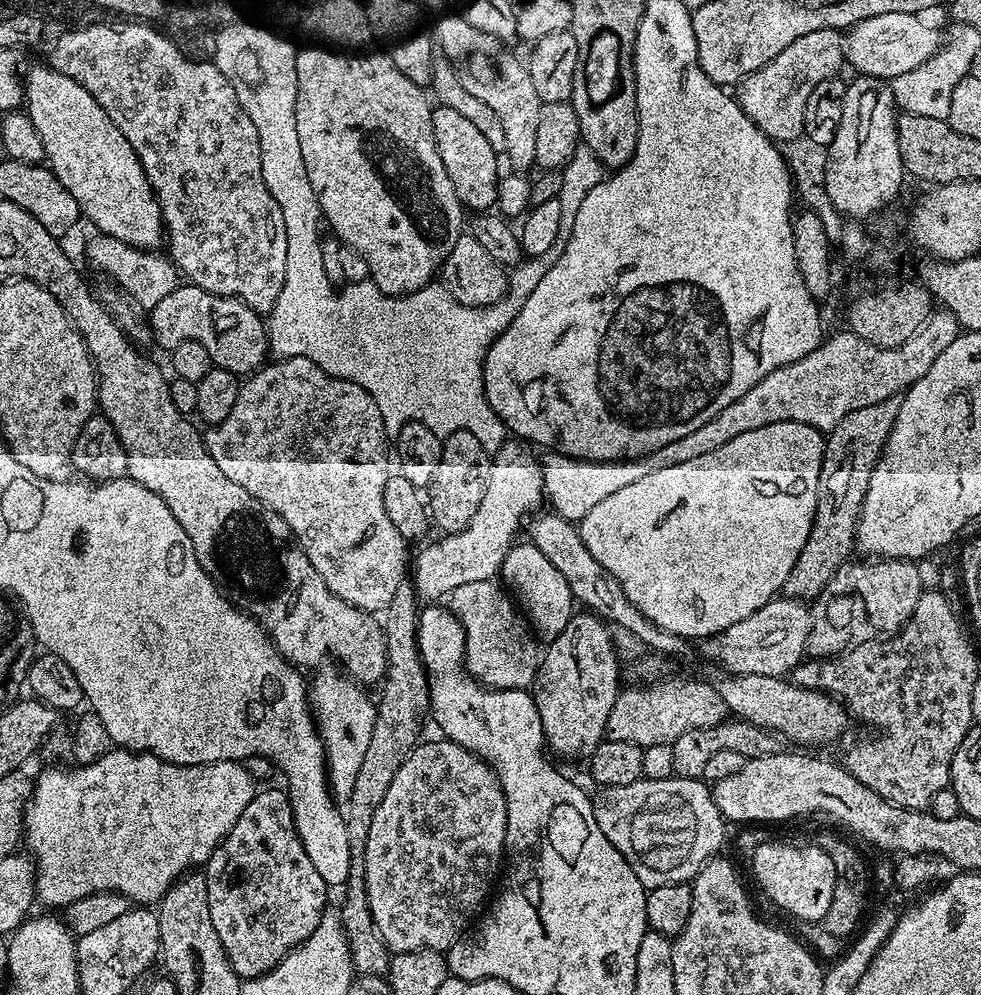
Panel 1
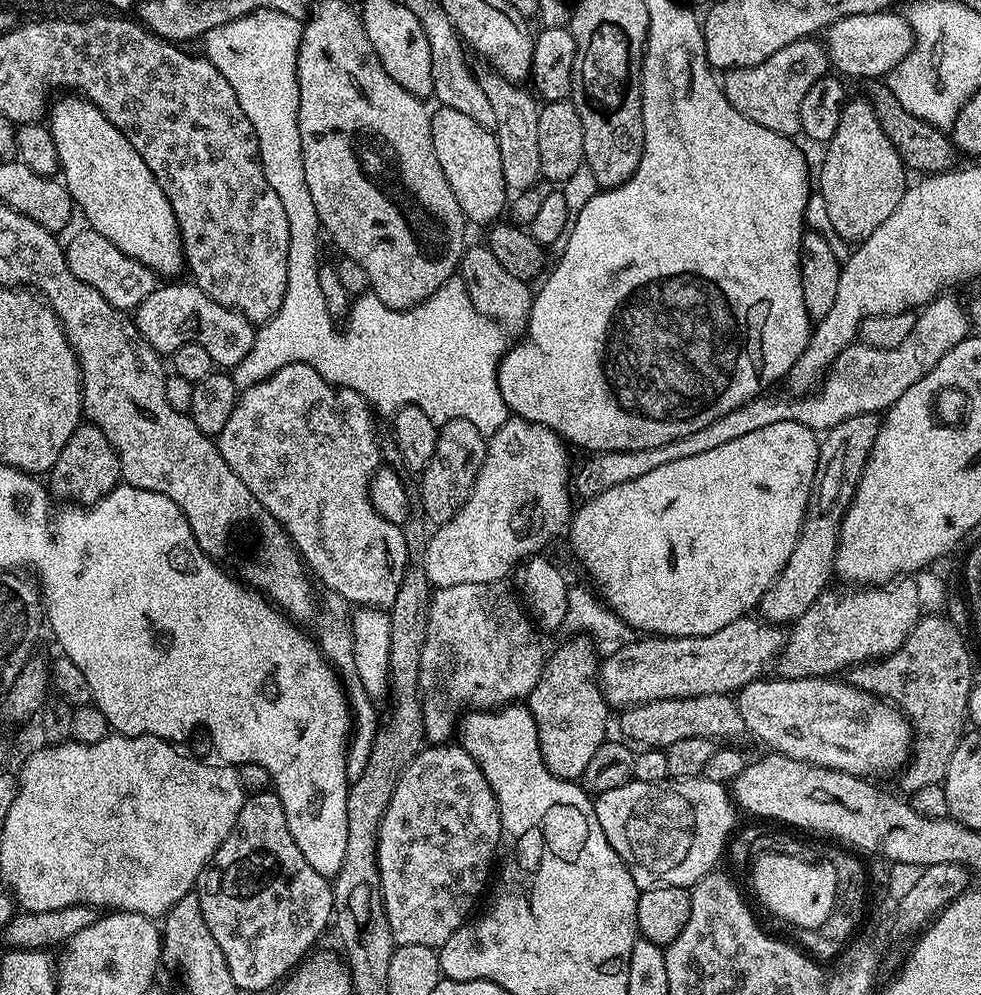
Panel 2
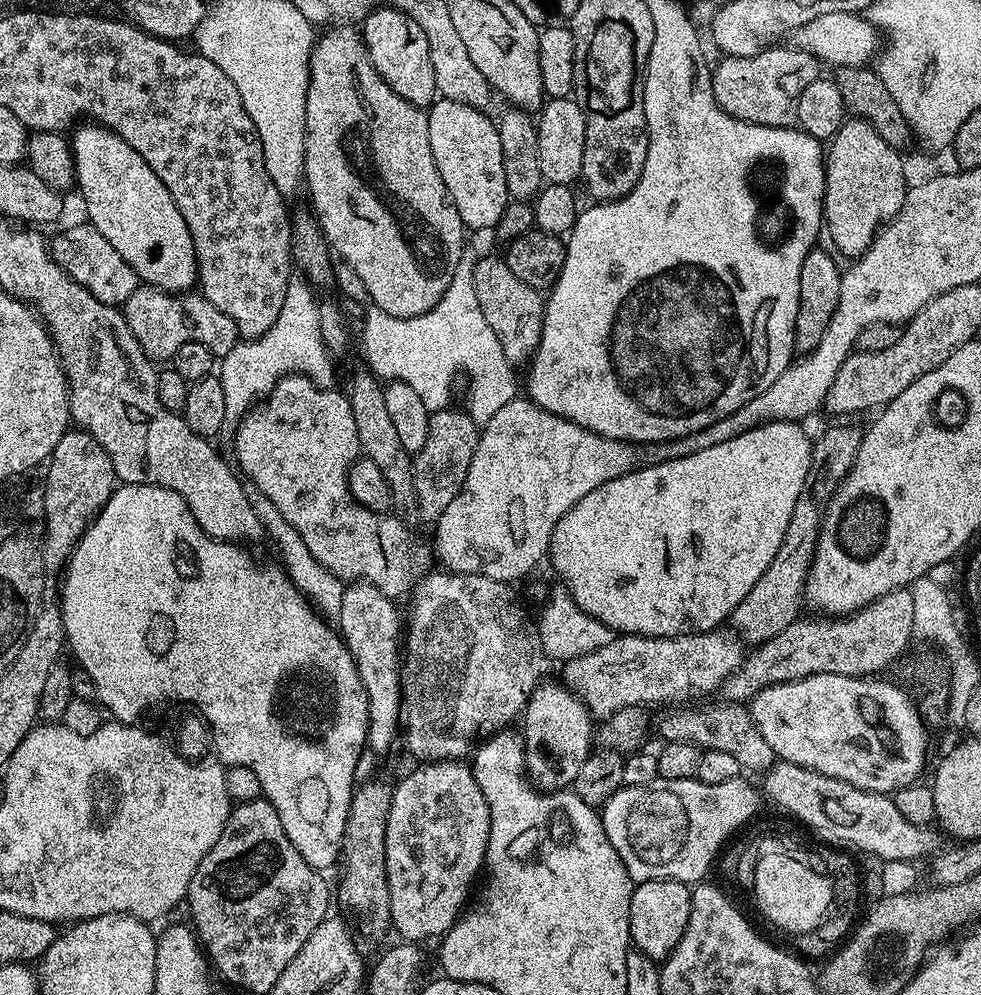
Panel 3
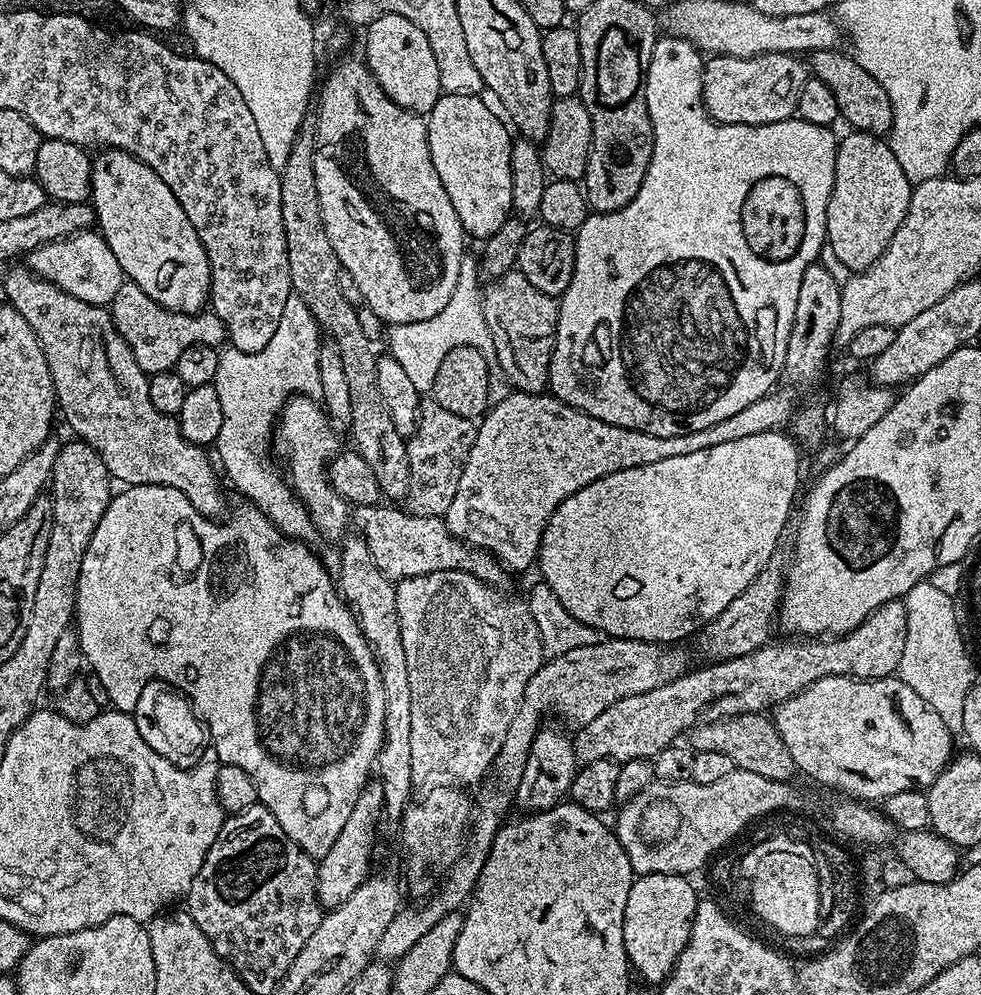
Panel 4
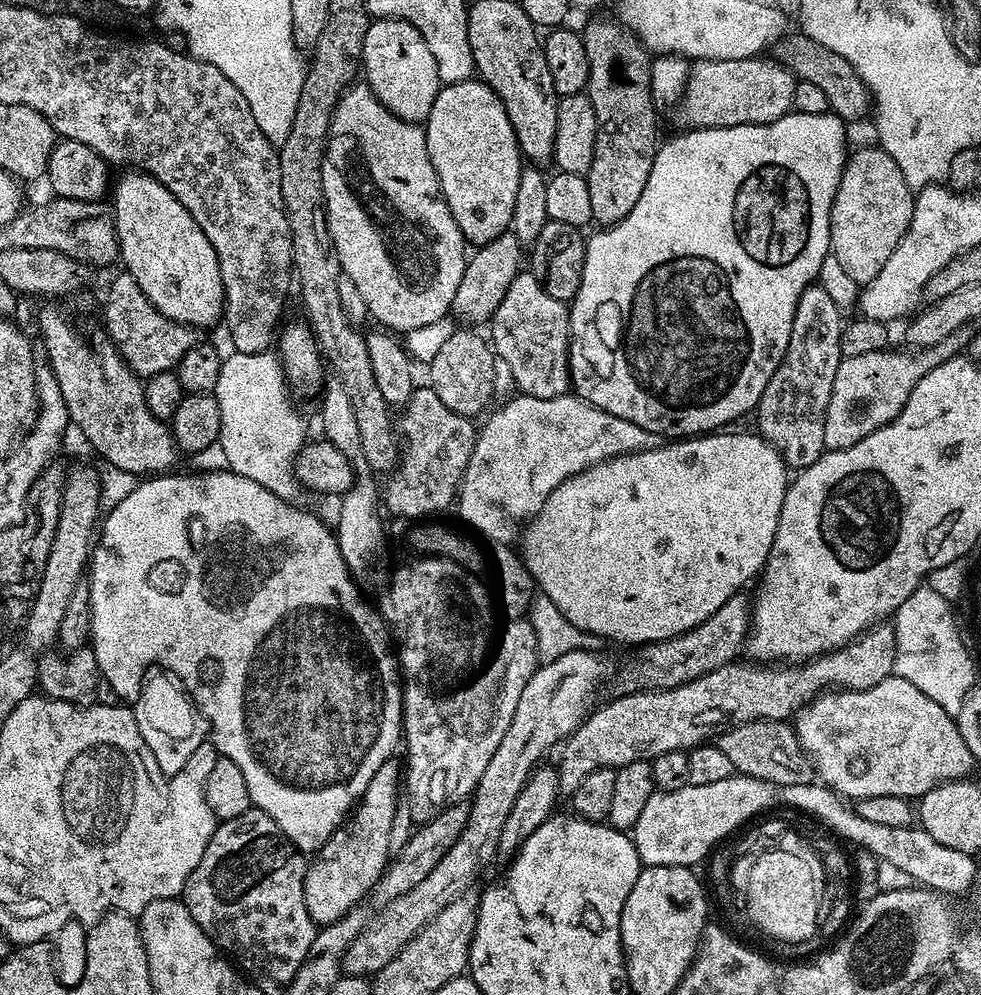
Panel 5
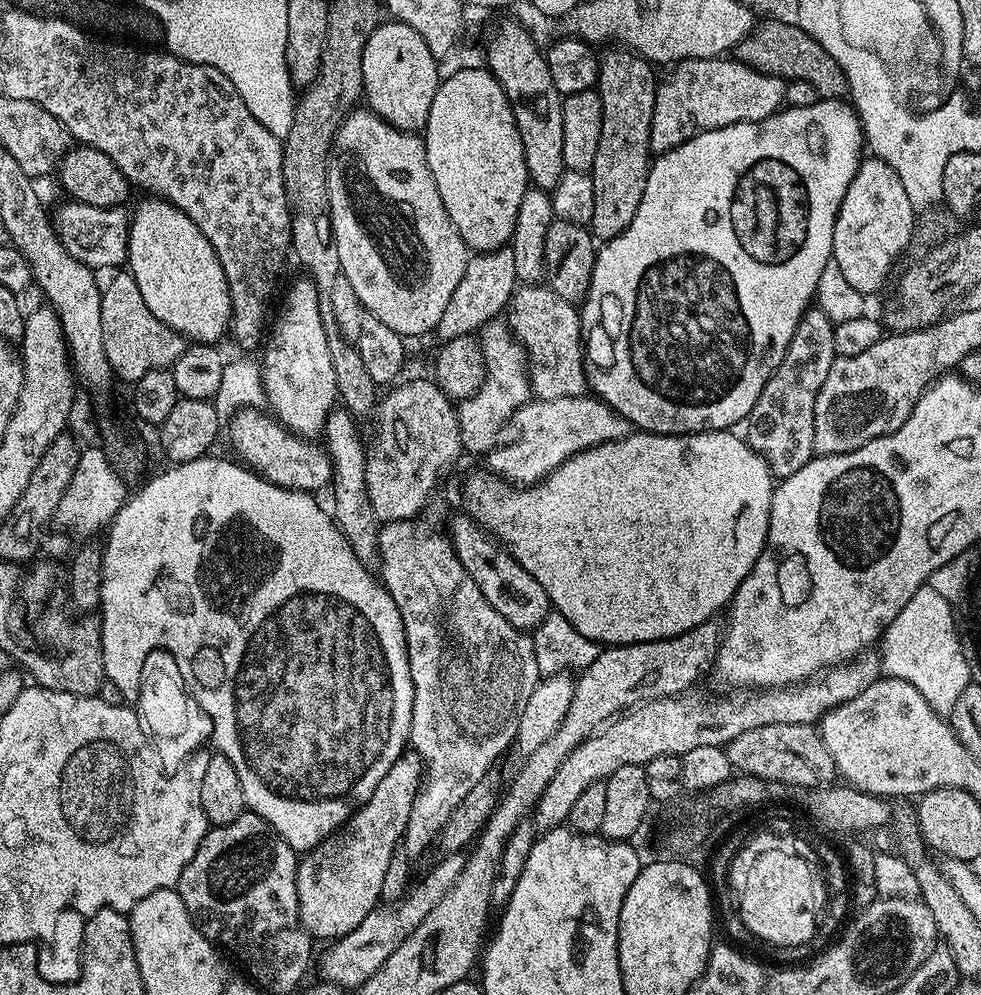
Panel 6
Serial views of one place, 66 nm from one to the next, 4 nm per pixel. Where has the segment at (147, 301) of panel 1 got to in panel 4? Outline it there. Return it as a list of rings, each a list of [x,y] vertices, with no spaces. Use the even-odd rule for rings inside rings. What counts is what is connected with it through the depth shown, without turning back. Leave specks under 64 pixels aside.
[[[96,230],[76,232],[61,240],[51,240],[49,244],[39,244],[27,253],[26,266],[33,274],[66,290],[66,294],[74,294],[74,298],[82,298],[82,302],[101,306],[111,305],[118,286],[126,282],[122,266],[118,266],[118,258],[114,258],[114,250],[110,250]]]

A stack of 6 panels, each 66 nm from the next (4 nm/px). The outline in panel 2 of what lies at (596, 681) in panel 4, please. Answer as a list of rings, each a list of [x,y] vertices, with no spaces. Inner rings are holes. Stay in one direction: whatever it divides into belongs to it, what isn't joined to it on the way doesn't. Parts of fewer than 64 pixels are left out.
[[[752,614],[705,636],[636,638],[616,654],[599,661],[598,683],[604,699],[616,710],[666,698],[732,694],[751,680],[761,679],[767,673],[764,671],[775,665],[785,639],[781,625],[770,624]]]

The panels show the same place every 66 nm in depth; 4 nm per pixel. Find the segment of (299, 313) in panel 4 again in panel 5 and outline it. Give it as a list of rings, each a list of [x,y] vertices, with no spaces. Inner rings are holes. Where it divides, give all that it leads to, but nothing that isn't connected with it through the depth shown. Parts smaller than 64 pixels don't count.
[[[269,350],[258,354],[242,354],[233,351],[232,356],[225,355],[220,362],[218,382],[214,395],[218,402],[218,410],[222,414],[218,449],[224,455],[227,471],[238,474],[242,478],[250,478],[250,482],[258,482],[266,490],[270,490],[278,498],[292,502],[302,492],[301,485],[294,479],[294,461],[306,443],[304,428],[298,417],[292,413],[292,400],[288,397],[290,385],[284,375],[277,353]]]

